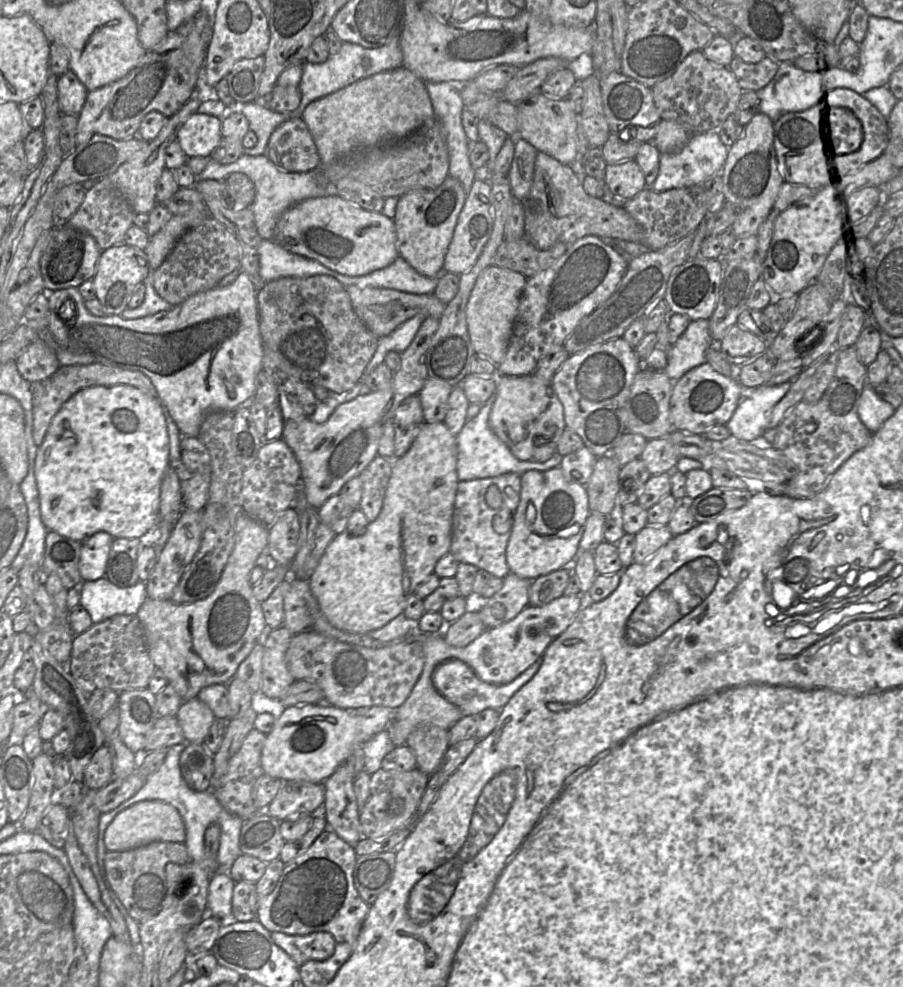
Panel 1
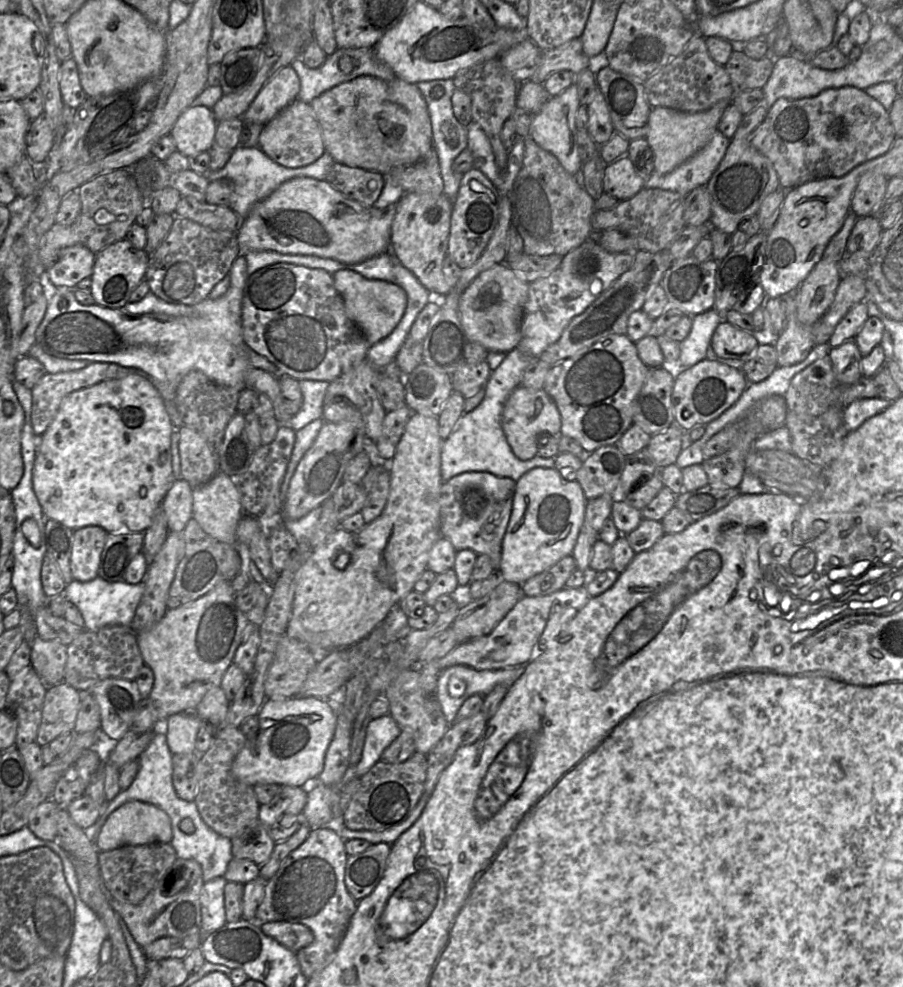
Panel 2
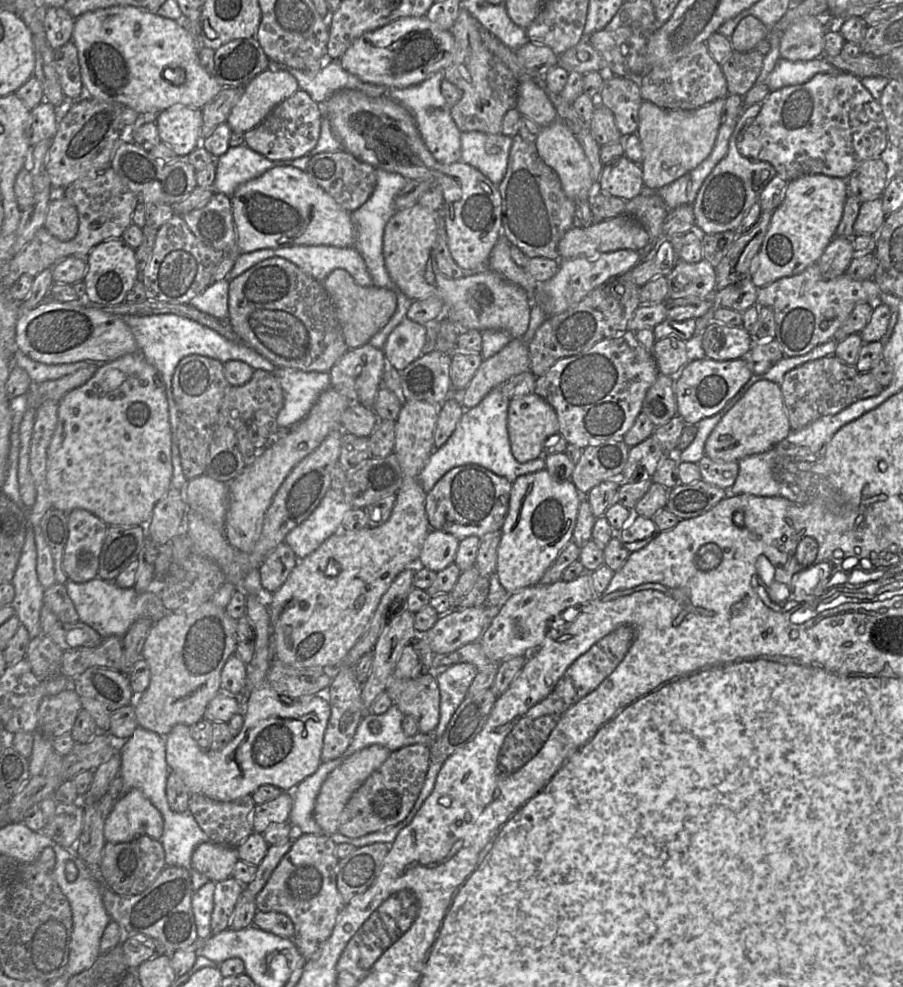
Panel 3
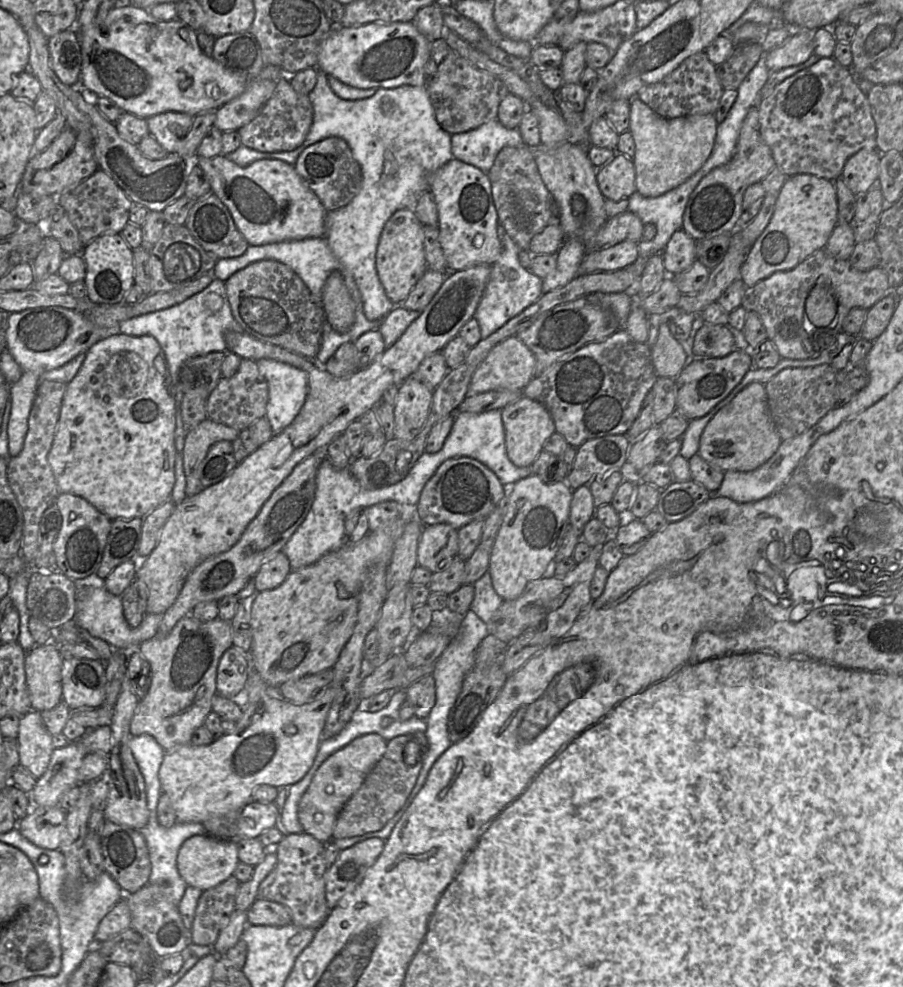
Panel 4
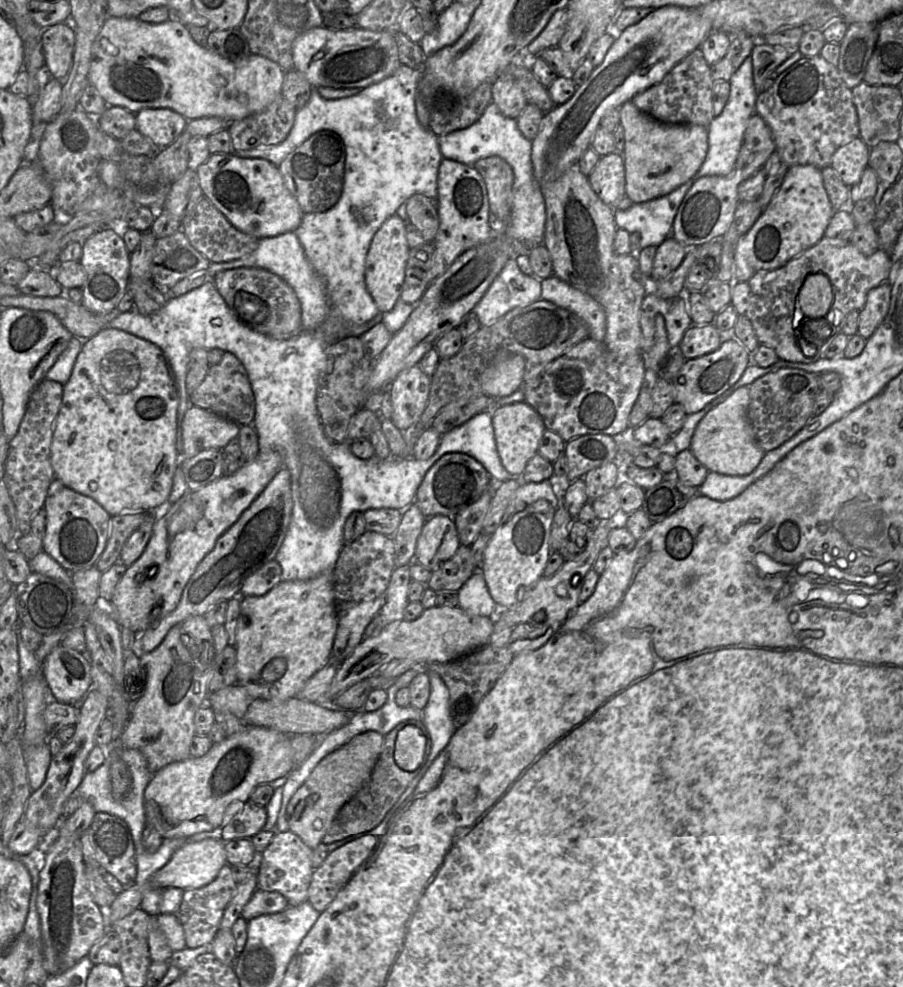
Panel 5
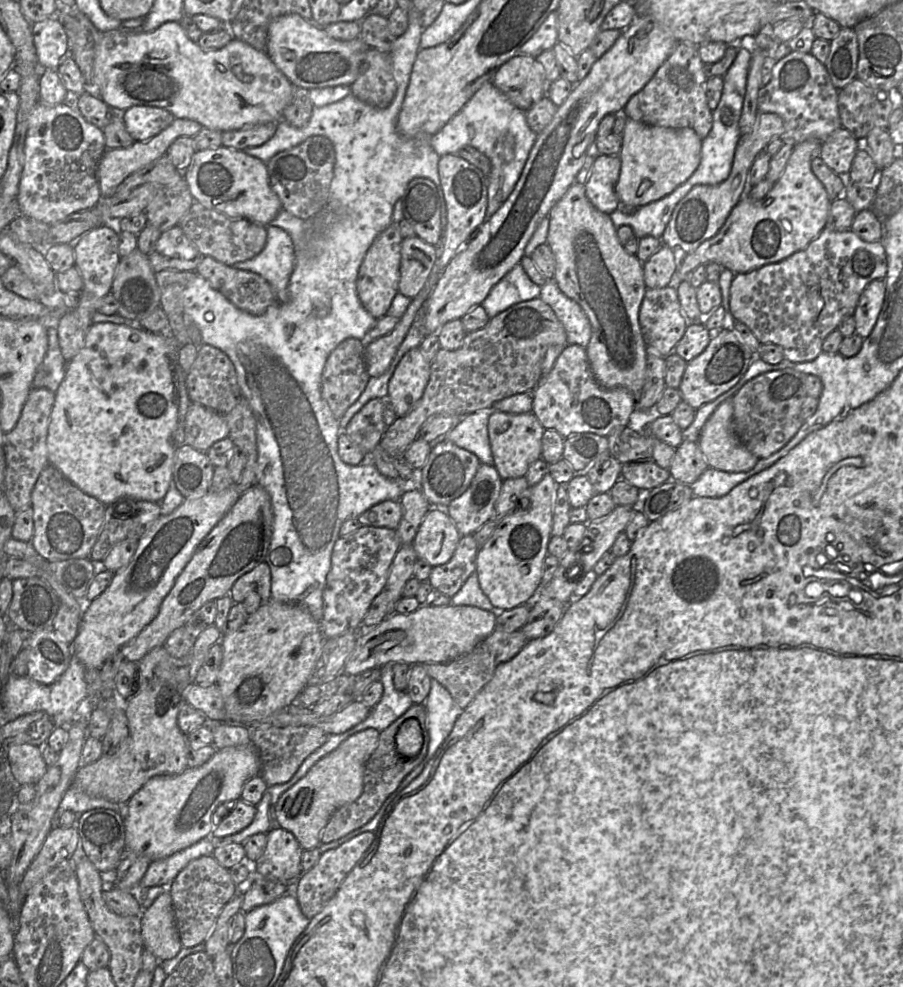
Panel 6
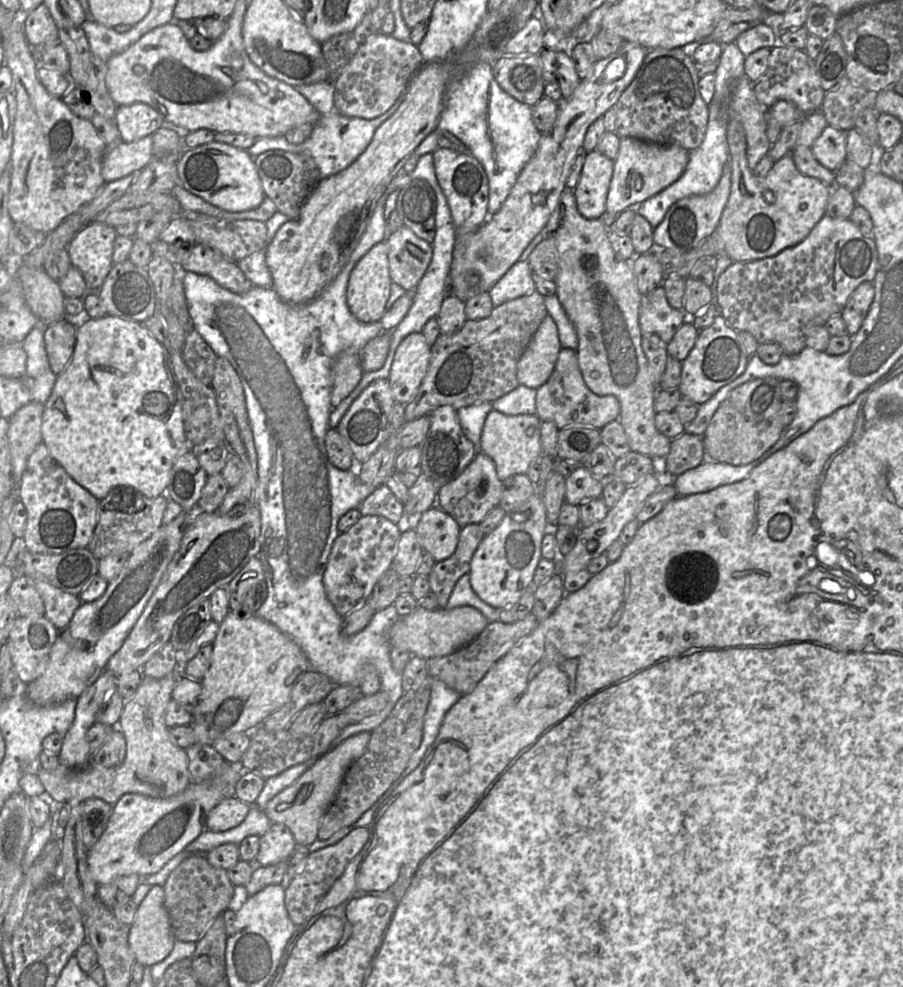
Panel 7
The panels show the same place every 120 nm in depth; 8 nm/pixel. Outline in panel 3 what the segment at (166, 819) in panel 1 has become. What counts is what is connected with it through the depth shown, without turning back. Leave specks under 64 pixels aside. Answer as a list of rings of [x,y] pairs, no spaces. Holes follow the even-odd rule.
[[[133,788],[115,799],[109,815],[104,820],[104,838],[106,842],[130,842],[140,836],[149,836],[155,840],[163,834],[164,822],[161,813],[146,798],[141,790]]]

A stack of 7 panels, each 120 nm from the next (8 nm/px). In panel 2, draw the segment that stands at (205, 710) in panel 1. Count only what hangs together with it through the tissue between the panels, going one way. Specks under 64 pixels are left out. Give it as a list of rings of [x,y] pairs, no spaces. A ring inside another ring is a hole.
[[[195,712],[178,713],[165,720],[165,737],[172,755],[196,752],[196,737],[202,720]]]

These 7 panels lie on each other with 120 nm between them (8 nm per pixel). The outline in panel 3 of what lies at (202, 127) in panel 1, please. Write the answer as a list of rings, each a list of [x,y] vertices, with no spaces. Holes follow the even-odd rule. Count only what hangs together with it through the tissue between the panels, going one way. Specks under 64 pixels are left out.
[[[173,106],[160,112],[155,124],[162,142],[169,145],[180,158],[187,158],[202,142],[201,109]]]

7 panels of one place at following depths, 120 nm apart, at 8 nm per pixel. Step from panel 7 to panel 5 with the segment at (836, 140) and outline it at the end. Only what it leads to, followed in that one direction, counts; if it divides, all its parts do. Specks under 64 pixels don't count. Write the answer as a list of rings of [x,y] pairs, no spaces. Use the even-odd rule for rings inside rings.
[[[858,136],[834,152],[831,166],[843,182],[852,187],[860,181],[869,164],[869,156],[870,147]]]

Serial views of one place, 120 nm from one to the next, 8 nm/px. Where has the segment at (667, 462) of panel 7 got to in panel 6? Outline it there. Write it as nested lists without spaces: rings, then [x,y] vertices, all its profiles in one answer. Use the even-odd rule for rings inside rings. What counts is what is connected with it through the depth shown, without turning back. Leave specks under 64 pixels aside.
[[[683,441],[669,467],[670,480],[691,485],[709,467],[697,442]]]

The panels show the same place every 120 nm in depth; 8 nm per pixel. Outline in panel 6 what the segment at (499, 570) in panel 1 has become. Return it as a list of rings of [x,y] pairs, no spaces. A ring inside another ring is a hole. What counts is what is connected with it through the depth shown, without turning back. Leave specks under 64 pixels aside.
[[[445,439],[432,445],[425,465],[416,472],[416,484],[432,507],[445,509],[468,489],[480,465],[476,455]]]

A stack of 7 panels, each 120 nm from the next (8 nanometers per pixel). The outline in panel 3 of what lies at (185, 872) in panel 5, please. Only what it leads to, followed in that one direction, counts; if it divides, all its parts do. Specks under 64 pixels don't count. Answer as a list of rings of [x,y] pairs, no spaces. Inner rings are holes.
[[[209,841],[195,848],[191,866],[209,881],[218,883],[232,876],[237,861],[239,858],[235,847],[226,847]]]

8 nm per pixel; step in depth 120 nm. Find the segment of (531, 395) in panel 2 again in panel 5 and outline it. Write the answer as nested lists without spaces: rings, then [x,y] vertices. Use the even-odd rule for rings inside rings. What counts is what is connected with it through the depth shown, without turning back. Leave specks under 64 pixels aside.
[[[525,401],[495,406],[492,411],[497,451],[504,468],[515,478],[521,478],[527,462],[538,454],[542,436],[546,430],[539,413]]]

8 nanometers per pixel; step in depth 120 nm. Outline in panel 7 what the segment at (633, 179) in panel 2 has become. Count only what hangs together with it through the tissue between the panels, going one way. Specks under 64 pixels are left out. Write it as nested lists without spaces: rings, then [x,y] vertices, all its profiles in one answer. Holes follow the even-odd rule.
[[[594,149],[585,154],[582,173],[574,194],[577,208],[581,215],[588,219],[599,219],[606,212],[606,202],[614,170],[614,160],[609,159]]]

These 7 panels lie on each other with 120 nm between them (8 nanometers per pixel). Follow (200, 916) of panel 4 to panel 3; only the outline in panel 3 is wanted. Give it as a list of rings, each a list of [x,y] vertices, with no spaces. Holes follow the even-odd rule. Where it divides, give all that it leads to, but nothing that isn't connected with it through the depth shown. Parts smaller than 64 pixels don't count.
[[[232,877],[216,883],[210,923],[211,935],[229,927],[236,902],[243,889],[244,885]]]

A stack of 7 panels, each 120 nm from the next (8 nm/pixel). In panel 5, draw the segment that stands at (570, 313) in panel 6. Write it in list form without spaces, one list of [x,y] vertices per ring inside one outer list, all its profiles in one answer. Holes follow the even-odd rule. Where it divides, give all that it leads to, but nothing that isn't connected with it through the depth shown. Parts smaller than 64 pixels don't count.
[[[555,275],[541,280],[541,286],[541,299],[574,313],[586,323],[590,339],[604,341],[606,314],[595,299],[573,288]]]

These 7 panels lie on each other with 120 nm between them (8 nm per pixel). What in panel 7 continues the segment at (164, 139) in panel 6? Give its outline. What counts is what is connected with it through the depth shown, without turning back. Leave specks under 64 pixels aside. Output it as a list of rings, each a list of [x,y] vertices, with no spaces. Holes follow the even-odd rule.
[[[147,136],[136,142],[118,142],[110,146],[102,162],[102,177],[105,183],[142,171],[153,159],[152,145],[152,136]]]

